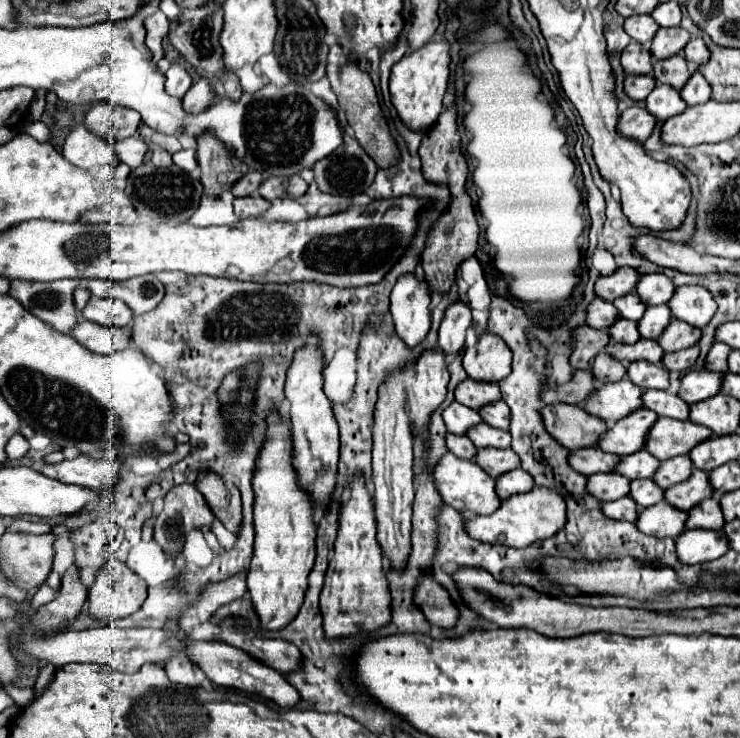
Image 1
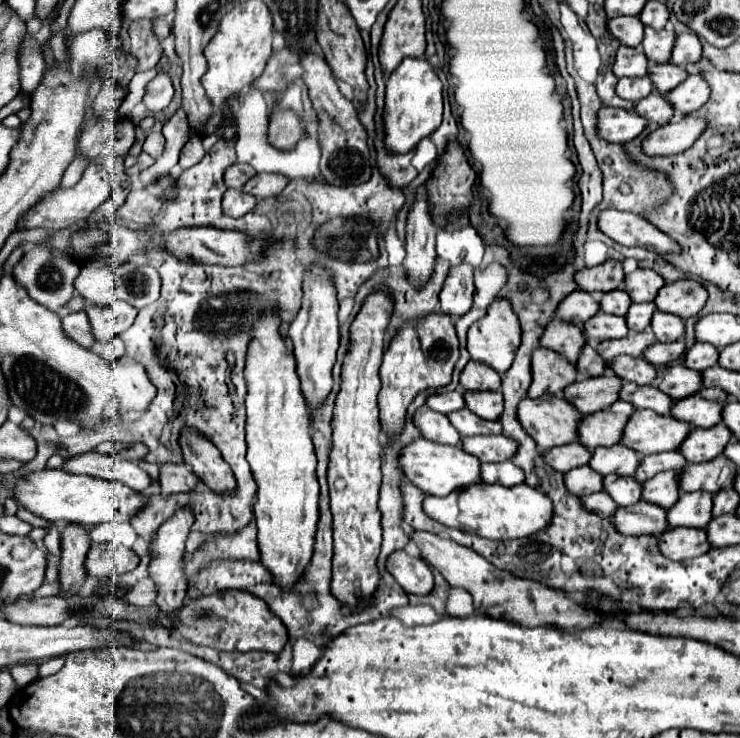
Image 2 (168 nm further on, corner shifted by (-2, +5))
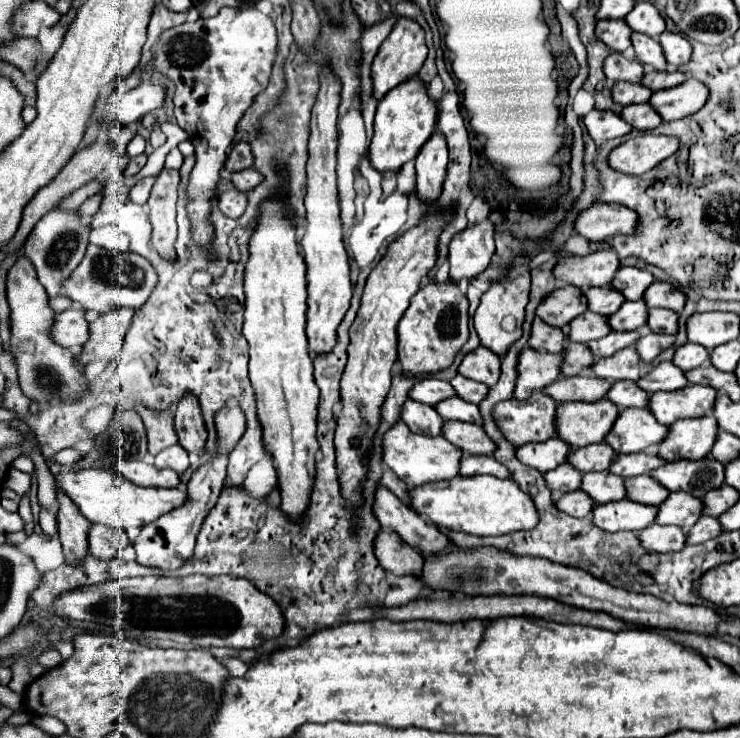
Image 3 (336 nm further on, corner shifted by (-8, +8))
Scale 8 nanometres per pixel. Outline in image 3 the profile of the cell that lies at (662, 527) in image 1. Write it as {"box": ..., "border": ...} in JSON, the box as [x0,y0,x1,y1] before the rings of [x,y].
{"box":[593,499,657,531],"border":[[[629,499],[597,505],[593,509],[593,523],[603,531],[641,531],[653,523],[657,507],[645,507]]]}

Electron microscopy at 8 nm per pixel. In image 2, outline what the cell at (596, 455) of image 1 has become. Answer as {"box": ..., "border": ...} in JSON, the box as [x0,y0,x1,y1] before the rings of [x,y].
{"box":[543,442,591,472],"border":[[[569,442],[563,446],[555,446],[543,454],[545,464],[549,464],[557,472],[567,472],[577,466],[587,464],[591,458],[591,450],[587,450],[579,442]]]}

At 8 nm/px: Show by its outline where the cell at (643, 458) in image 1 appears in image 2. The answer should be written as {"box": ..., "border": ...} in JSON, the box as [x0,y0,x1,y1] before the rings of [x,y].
{"box":[589,444,639,476],"border":[[[623,444],[615,446],[599,446],[593,450],[589,466],[599,474],[623,474],[631,476],[635,472],[635,466],[639,466],[639,454],[635,450],[625,450]]]}

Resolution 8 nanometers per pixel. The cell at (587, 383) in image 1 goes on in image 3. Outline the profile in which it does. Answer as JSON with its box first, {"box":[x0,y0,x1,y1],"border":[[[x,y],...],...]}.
{"box":[513,347,563,401],"border":[[[525,347],[519,355],[519,365],[517,365],[519,377],[513,397],[519,401],[529,399],[533,391],[543,391],[543,387],[561,379],[563,377],[561,363],[563,363],[563,355]]]}

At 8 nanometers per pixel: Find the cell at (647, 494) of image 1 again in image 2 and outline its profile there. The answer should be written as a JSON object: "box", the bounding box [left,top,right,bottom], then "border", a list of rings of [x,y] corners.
{"box":[603,476,639,506],"border":[[[603,476],[603,490],[613,498],[617,506],[631,506],[639,502],[639,482],[635,482],[635,478],[631,476]]]}

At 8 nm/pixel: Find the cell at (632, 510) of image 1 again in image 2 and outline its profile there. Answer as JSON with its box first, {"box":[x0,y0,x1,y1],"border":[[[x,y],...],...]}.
{"box":[581,492,617,518],"border":[[[595,492],[595,494],[583,496],[581,504],[583,504],[585,510],[595,512],[601,518],[611,518],[611,514],[617,510],[615,502],[611,502],[611,498],[607,498],[607,494],[603,494],[603,492]]]}

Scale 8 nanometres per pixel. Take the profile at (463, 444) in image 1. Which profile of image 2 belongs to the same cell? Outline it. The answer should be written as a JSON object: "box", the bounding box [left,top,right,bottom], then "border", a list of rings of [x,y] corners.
{"box":[413,406,461,446],"border":[[[421,406],[413,414],[413,424],[419,428],[421,436],[431,440],[431,442],[439,442],[439,444],[447,444],[447,446],[459,446],[461,436],[451,426],[449,418],[427,408],[427,406]]]}

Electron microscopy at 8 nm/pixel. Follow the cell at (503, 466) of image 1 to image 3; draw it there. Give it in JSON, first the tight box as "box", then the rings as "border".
{"box":[443,421,497,455],"border":[[[445,421],[443,437],[459,447],[463,453],[471,455],[491,455],[497,445],[485,435],[483,427],[475,423],[461,423],[461,421]]]}

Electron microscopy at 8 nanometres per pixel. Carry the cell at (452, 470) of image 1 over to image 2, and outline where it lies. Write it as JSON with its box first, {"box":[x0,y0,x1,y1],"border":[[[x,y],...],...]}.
{"box":[399,438,479,496],"border":[[[415,438],[407,444],[399,454],[399,470],[407,482],[415,484],[429,496],[447,496],[451,490],[459,490],[463,486],[479,482],[479,460],[467,454],[459,446],[445,446],[435,444],[425,438]]]}

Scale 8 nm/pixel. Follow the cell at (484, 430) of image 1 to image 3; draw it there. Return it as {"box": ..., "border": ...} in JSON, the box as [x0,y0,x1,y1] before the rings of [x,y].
{"box":[435,397,481,425],"border":[[[451,397],[451,399],[445,399],[441,403],[435,405],[437,413],[447,419],[447,421],[465,421],[465,423],[477,423],[481,425],[481,413],[479,413],[479,407],[473,405],[473,403],[467,403],[463,401],[461,397]]]}

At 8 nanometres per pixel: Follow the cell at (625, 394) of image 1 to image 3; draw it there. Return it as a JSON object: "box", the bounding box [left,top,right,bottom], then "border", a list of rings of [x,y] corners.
{"box":[545,375,613,403],"border":[[[591,375],[589,377],[561,377],[559,381],[545,387],[545,393],[557,399],[559,403],[565,403],[565,401],[593,403],[593,401],[605,399],[609,387],[613,387],[613,383],[601,377],[591,377]]]}

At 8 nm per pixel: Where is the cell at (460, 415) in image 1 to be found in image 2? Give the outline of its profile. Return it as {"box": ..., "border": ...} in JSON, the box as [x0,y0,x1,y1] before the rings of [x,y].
{"box":[427,392,465,414],"border":[[[439,392],[439,394],[431,394],[427,398],[427,406],[435,412],[441,414],[449,414],[451,410],[461,410],[465,406],[461,392]]]}

